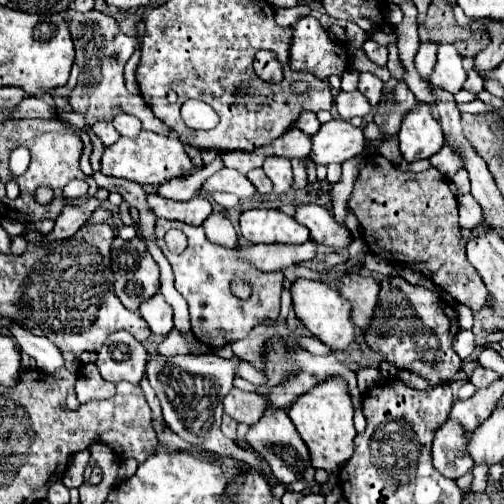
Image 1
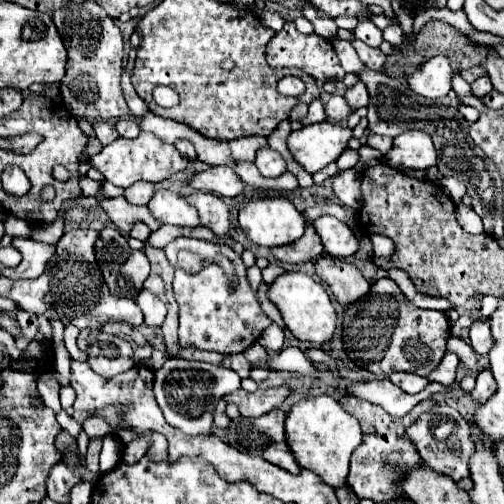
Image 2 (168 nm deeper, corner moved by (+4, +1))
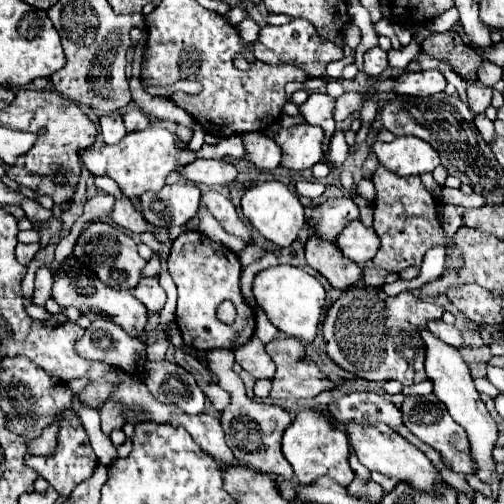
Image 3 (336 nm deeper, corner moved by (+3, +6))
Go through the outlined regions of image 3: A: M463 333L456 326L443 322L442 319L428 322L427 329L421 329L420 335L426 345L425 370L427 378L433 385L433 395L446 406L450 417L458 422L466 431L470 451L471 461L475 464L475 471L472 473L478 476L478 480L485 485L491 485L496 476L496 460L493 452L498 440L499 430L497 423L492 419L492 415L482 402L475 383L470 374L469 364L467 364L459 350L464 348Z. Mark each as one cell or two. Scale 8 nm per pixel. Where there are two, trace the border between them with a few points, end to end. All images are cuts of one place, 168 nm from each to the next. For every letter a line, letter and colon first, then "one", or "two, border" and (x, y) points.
A: two, border (427, 329), (444, 343), (458, 351)

